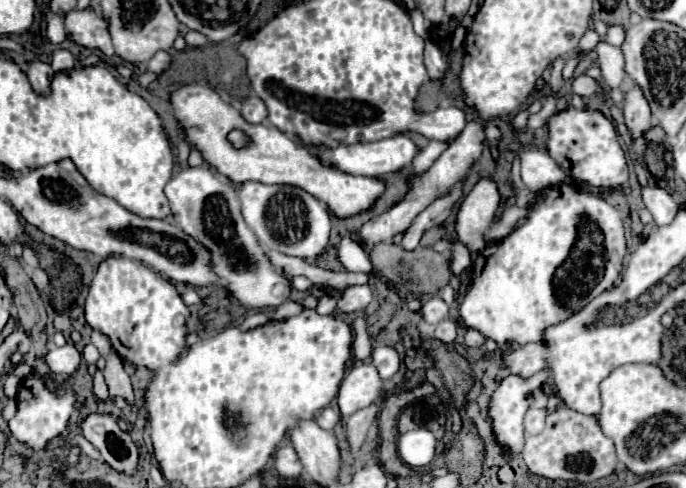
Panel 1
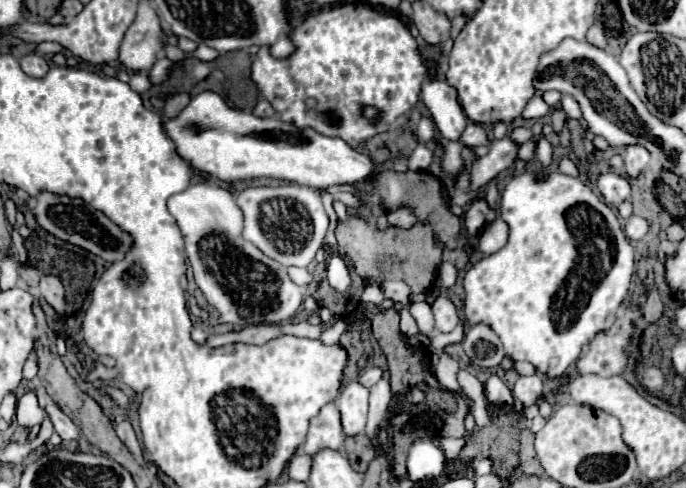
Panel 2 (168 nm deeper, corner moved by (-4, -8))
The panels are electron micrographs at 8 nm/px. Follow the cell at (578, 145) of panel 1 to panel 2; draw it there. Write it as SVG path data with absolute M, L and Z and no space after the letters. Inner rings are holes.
M604 173L598 177L598 191L604 195L606 205L612 205L612 207L618 207L620 203L630 199L628 179L614 173Z

